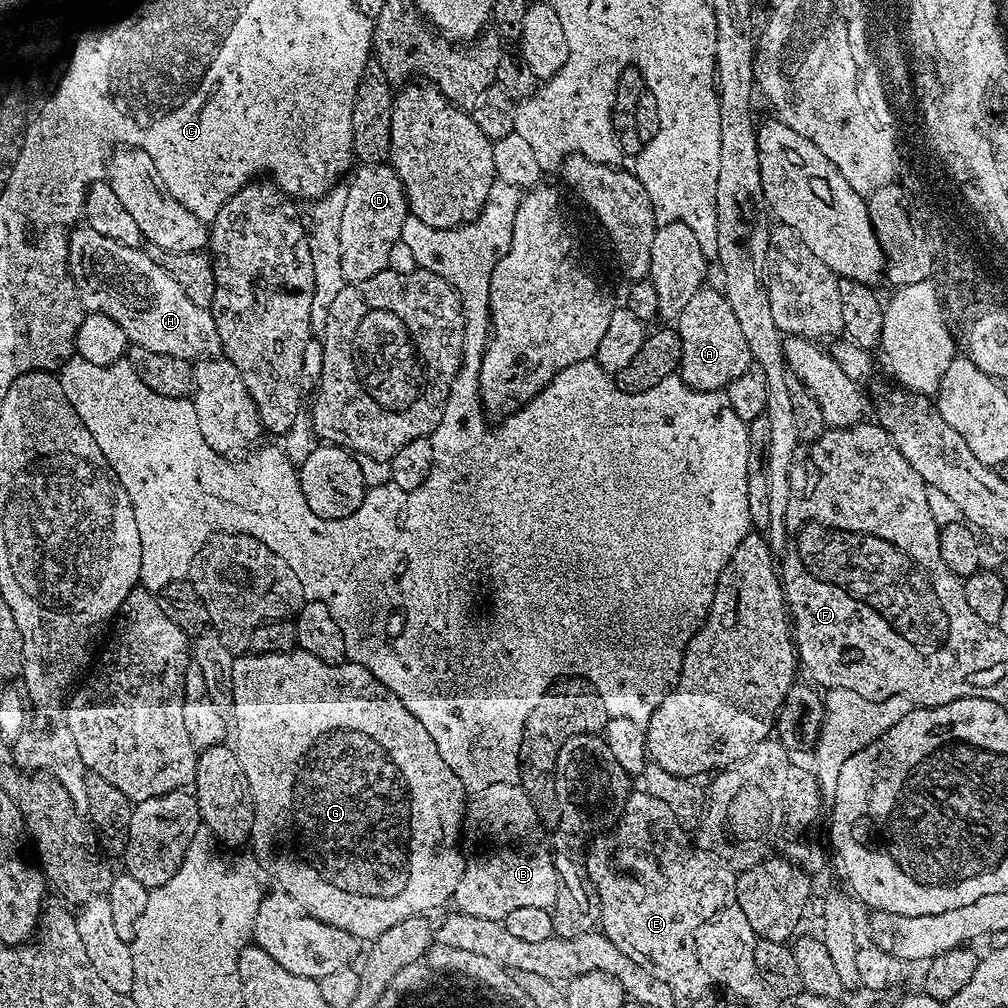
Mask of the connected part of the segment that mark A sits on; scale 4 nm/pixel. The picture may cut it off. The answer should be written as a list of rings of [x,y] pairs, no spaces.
[[[711,286],[705,287],[680,311],[679,324],[678,375],[695,392],[719,393],[753,367],[750,346],[746,346],[746,338],[738,326],[738,318],[734,318],[734,310],[730,310],[730,302],[724,297],[723,291],[716,289],[715,292]]]

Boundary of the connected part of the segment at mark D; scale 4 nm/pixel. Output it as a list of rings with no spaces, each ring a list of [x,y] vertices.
[[[391,163],[376,164],[369,172],[360,172],[349,183],[349,194],[342,215],[342,274],[349,285],[361,284],[388,268],[390,252],[400,243],[400,231],[409,215],[404,183],[395,174]]]

